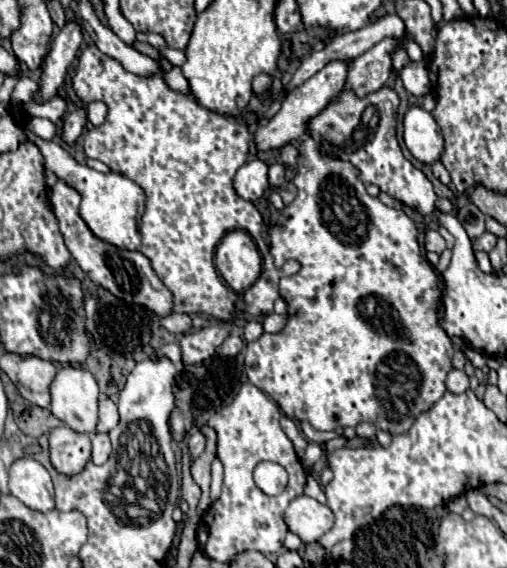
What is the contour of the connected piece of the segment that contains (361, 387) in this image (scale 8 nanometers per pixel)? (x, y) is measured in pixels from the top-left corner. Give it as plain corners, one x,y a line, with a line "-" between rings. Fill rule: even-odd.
304,138
300,142
302,148
302,156
300,156
300,164
298,164
298,172
294,176
294,184
298,188
298,196
294,198
292,204
288,204
276,226
270,232
270,252
276,260
276,268
282,268
286,260
298,260
300,262
300,270
292,276
284,276
280,278
280,296
286,300
288,304
288,322
286,326
276,332
276,334
264,334
254,342
248,342
246,346
246,356
244,356
244,364
246,364
246,374
248,380
260,388
262,392
266,392
268,396
272,396
278,406
282,408
282,412
288,418
298,418
298,420
308,420
314,428
318,430
344,430
346,426
358,426
360,422
370,422
374,424
378,430
384,430
392,436
396,434
406,434
410,430
410,426
414,424
414,420
430,410
446,392
446,374
452,370
452,342
446,336
446,332
438,326
438,298
440,298
440,280
438,274
434,272
434,268
428,264
428,260
422,258
420,254
420,246
418,246
418,230
416,224
402,212
402,210
394,210
384,206
378,198
372,198
364,184
358,178
356,168
352,168
352,164
342,162
332,158
326,150
320,152
320,148
316,146
316,142
312,138

